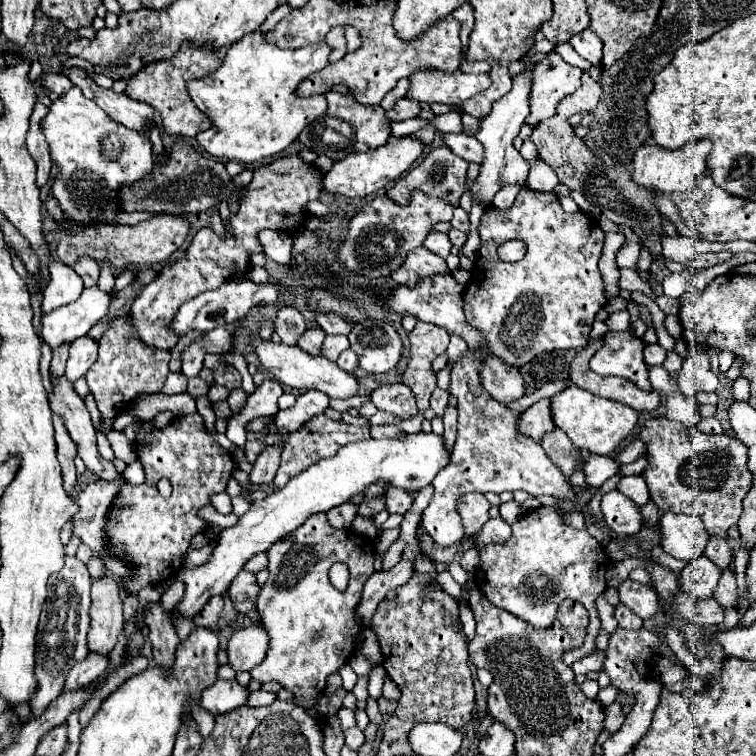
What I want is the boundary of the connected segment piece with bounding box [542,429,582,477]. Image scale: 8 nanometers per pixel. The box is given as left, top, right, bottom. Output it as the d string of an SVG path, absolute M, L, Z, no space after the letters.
M554 429L552 433L548 433L542 439L542 447L546 451L546 455L562 469L562 473L566 477L572 475L572 471L576 469L576 461L580 461L580 451L570 443L570 439L566 437L566 433L562 433L560 429Z

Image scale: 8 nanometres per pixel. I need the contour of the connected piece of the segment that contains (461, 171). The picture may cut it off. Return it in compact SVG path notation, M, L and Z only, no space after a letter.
M446 145L438 147L438 149L432 149L422 161L420 165L416 165L414 169L408 171L408 175L400 177L388 191L386 195L394 201L394 203L400 203L400 205L408 205L410 203L410 195L414 191L422 191L430 197L440 197L442 201L448 201L452 207L458 207L460 205L460 197L464 195L466 191L466 169L468 169L468 163L454 155Z

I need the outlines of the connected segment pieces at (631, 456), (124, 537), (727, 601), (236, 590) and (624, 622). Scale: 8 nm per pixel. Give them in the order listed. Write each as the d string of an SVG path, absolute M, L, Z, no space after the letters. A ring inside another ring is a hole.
M636 439L636 441L632 441L630 445L626 445L616 457L614 457L614 461L618 461L618 465L626 465L626 463L632 463L632 461L636 461L638 457L642 457L644 455L644 445Z
M198 413L178 421L174 419L164 429L154 429L144 445L144 453L138 455L138 461L146 471L146 483L138 487L124 483L106 519L108 551L132 567L132 575L122 583L128 595L136 595L142 587L162 583L180 571L190 539L208 527L206 521L196 517L198 509L210 503L210 493L226 489L230 471L234 469L230 453L214 443L202 427L202 417ZM162 477L172 483L170 497L158 493L156 483Z
M724 571L720 577L720 583L716 587L714 599L722 605L722 607L734 607L734 601L738 601L738 589L736 589L736 581L732 571Z
M250 571L238 573L238 577L230 585L230 599L238 613L248 613L256 609L256 595L260 591L260 585L256 583L256 575Z
M620 603L620 605L616 607L614 617L618 619L618 625L620 625L622 629L640 629L640 627L642 627L642 619L640 619L636 613L632 613L624 603Z

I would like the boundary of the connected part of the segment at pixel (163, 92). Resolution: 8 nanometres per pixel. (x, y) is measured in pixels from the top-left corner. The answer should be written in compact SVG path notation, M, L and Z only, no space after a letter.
M182 45L180 51L174 55L174 59L170 61L158 61L154 65L146 65L138 75L134 75L132 79L128 79L126 85L126 95L130 99L138 99L142 103L148 103L150 107L154 107L160 117L162 117L162 125L164 131L168 135L178 135L178 137L196 137L200 131L206 131L210 121L206 115L198 113L200 109L194 107L186 83L190 79L200 79L206 73L212 73L214 69L218 69L220 65L220 57L210 51L210 49L192 49L190 45Z

